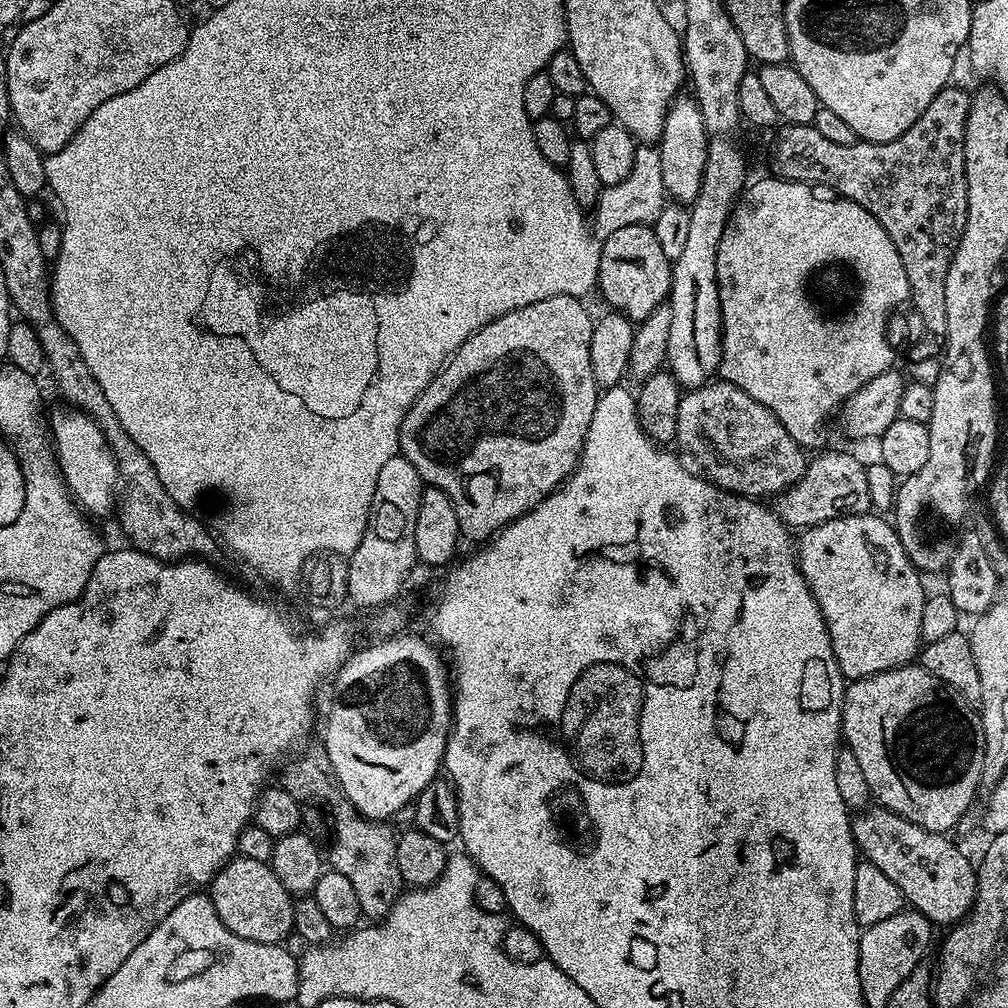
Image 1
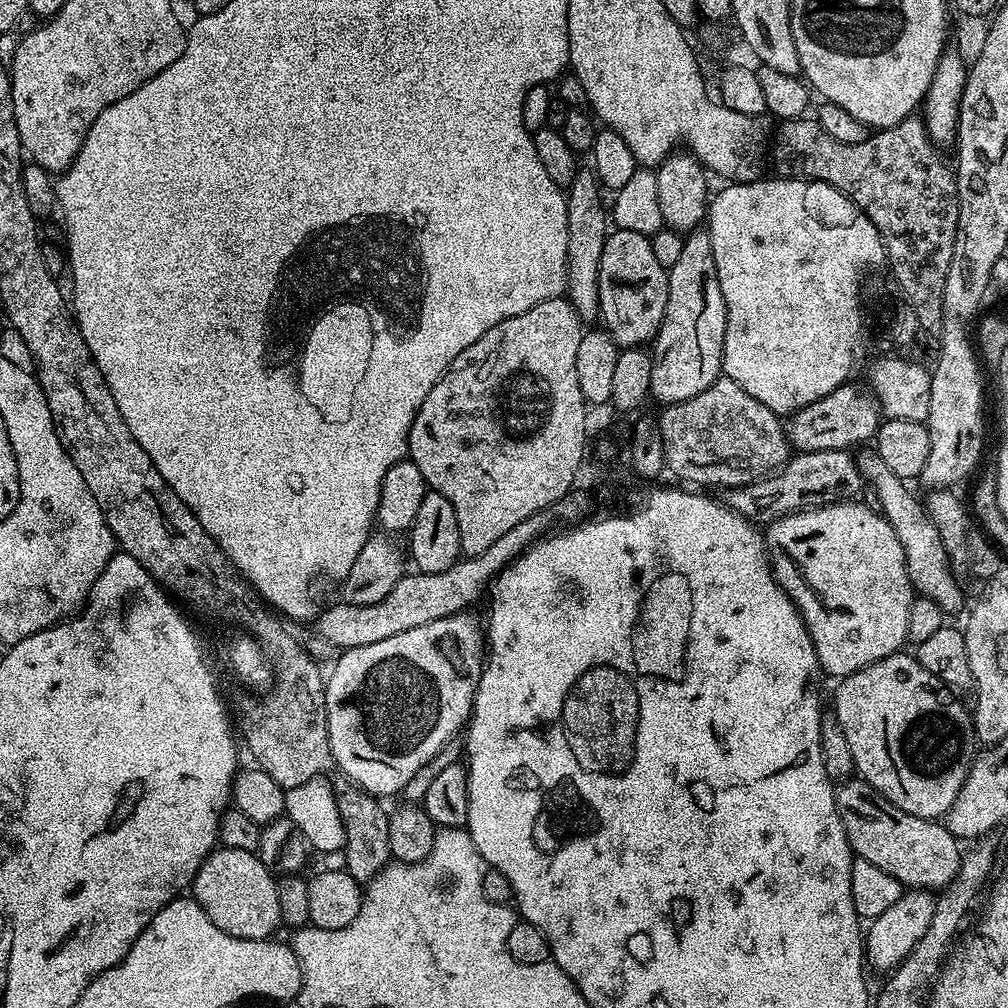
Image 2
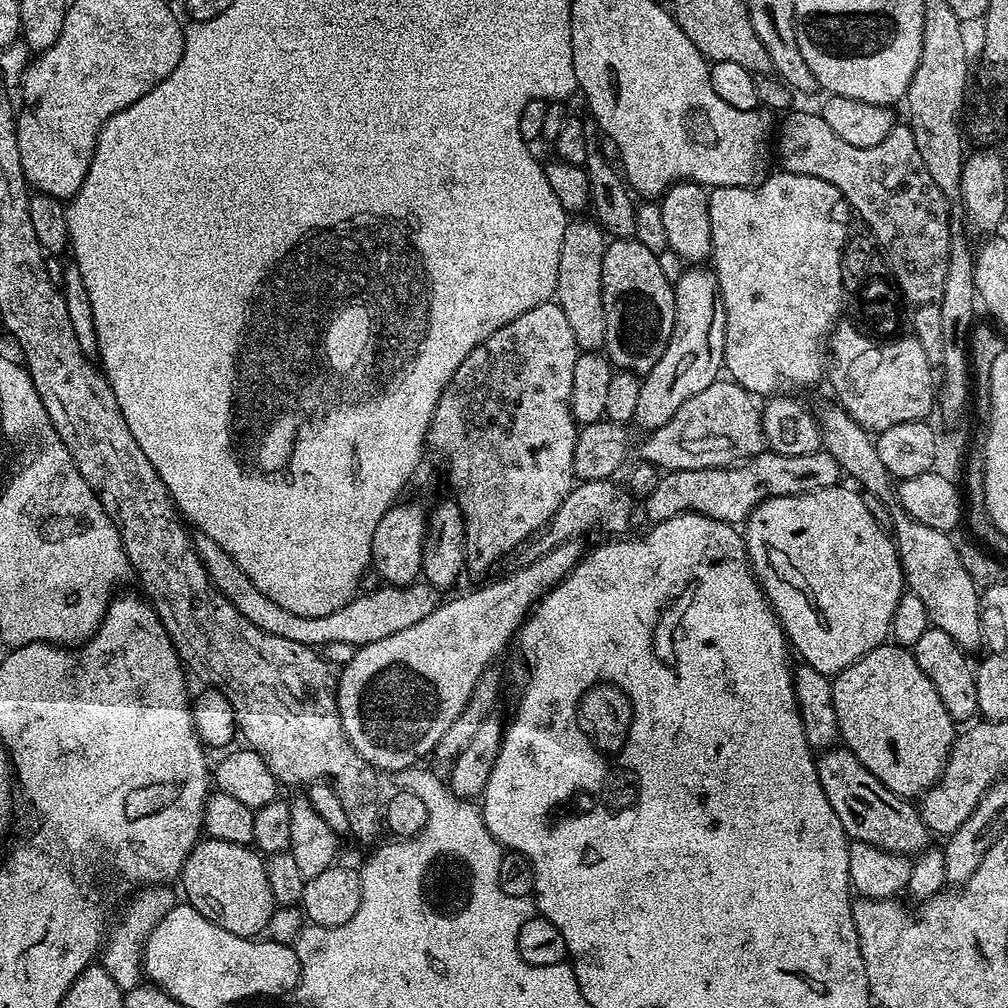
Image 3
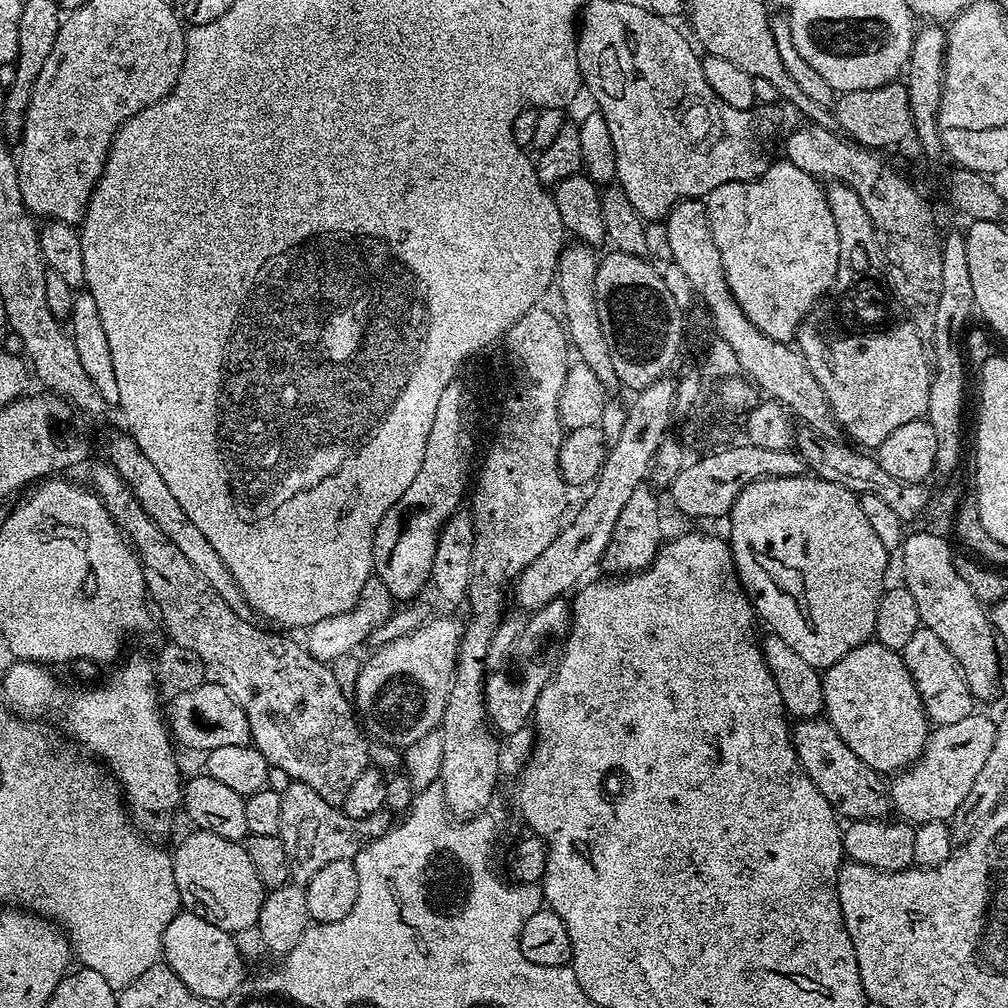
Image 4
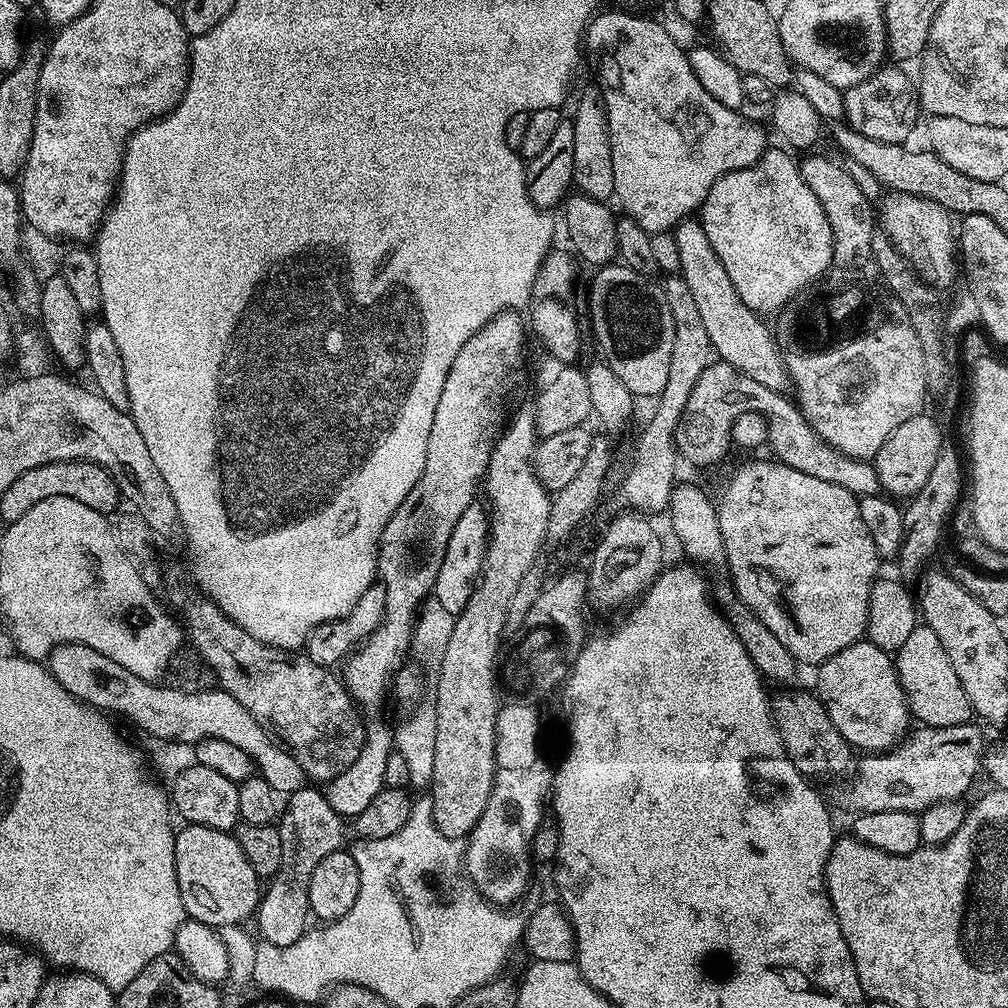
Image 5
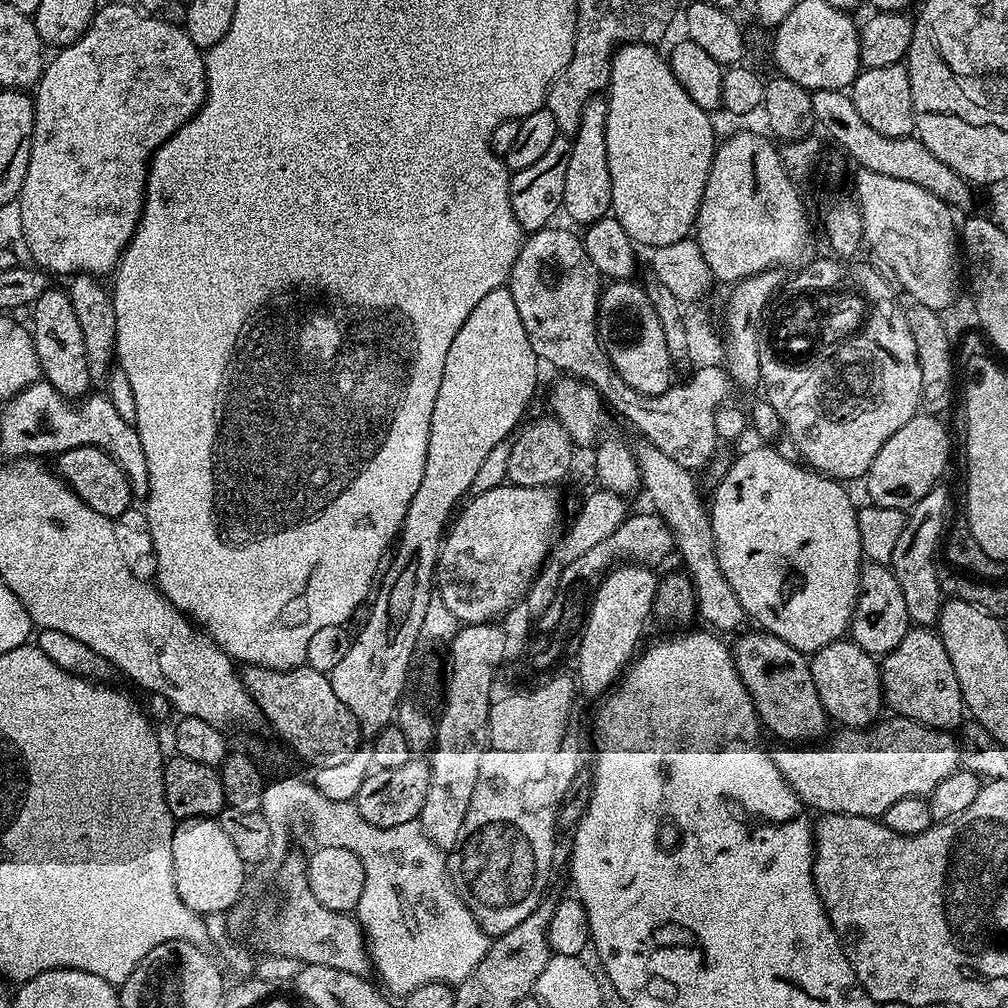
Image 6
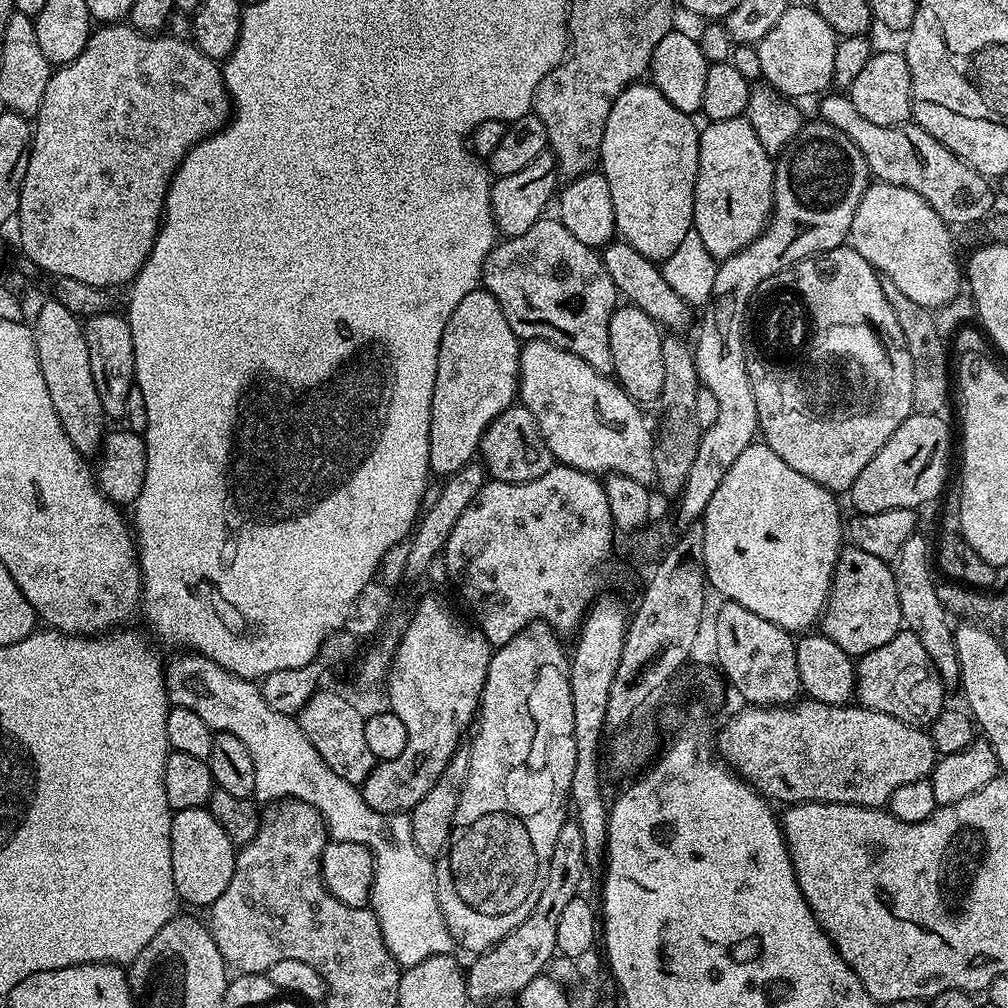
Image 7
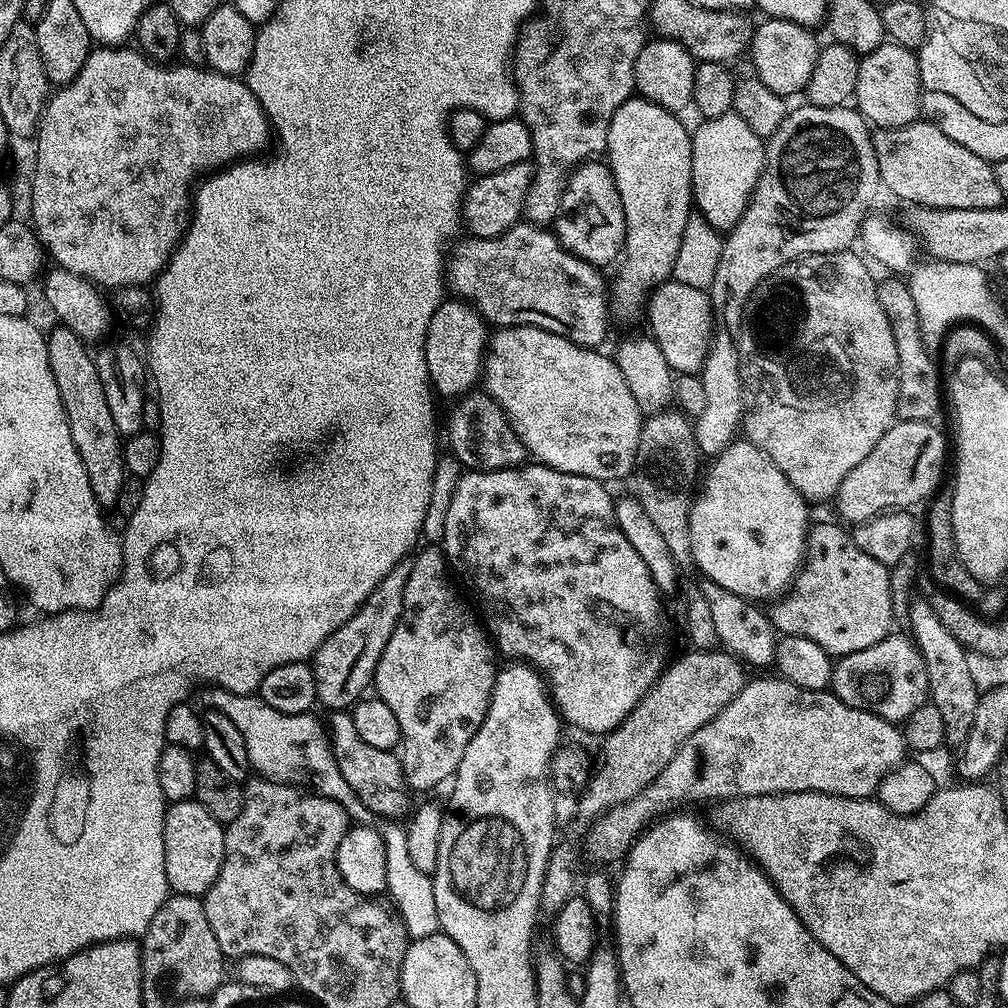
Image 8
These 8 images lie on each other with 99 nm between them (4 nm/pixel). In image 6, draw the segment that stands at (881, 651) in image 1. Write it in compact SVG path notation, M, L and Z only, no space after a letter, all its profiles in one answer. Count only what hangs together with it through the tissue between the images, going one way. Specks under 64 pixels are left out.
M764 446L768 448L752 448L749 452L744 452L735 461L734 459L729 463L728 471L723 476L719 477L716 488L716 493L713 494L712 500L710 496L710 515L712 518L712 529L714 530L714 542L716 543L716 553L718 554L718 566L722 566L722 574L726 574L726 582L730 582L730 586L734 590L734 594L738 594L738 602L742 602L745 613L749 617L752 616L757 620L759 627L770 633L772 636L782 638L782 642L786 642L790 646L794 646L794 650L805 654L811 654L822 650L822 646L830 646L830 642L841 639L849 631L852 622L852 613L856 611L856 597L860 594L860 569L862 567L862 557L864 556L862 542L859 540L858 518L856 517L858 504L852 501L852 496L847 492L845 485L841 481L833 480L830 476L825 476L807 466L803 463L797 462L795 459L787 460L780 452L775 452L772 446Z

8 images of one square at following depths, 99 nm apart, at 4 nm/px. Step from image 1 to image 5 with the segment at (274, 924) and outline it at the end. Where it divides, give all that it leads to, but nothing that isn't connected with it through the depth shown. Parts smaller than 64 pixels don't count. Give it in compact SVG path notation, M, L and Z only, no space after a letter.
M197 824L181 829L176 832L176 877L185 913L217 930L243 925L243 920L257 911L262 880L254 866L250 866L246 854L242 854L235 835Z

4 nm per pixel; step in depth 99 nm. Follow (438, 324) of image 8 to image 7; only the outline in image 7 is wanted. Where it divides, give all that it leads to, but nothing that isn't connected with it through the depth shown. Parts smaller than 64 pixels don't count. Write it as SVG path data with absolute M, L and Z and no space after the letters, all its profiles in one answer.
M483 287L458 302L438 346L438 374L430 406L430 454L433 477L447 478L474 460L485 430L514 404L520 383L521 341L510 330L502 306Z

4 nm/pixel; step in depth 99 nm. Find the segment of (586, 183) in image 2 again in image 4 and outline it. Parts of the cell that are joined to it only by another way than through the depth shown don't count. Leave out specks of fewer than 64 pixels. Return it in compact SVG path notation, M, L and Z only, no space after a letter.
M579 242L569 243L560 252L560 261L556 263L555 287L560 287L560 304L564 307L562 311L562 323L568 334L568 343L571 351L576 352L579 359L586 366L590 366L590 370L594 370L594 375L598 377L598 382L602 382L602 386L606 390L612 388L619 389L621 387L618 374L614 374L614 362L610 362L610 345L606 343L606 334L602 330L602 322L598 319L598 298L596 297L596 275L598 274L598 266L600 265L600 256L597 249L590 244L581 244Z

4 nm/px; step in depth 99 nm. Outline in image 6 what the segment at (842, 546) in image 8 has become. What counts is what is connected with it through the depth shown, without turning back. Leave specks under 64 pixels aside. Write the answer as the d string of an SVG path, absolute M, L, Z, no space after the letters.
M865 563L860 569L860 594L856 597L856 611L852 613L851 640L871 656L882 658L890 650L894 650L894 646L898 646L902 638L906 638L909 627L906 602L892 569L883 564Z

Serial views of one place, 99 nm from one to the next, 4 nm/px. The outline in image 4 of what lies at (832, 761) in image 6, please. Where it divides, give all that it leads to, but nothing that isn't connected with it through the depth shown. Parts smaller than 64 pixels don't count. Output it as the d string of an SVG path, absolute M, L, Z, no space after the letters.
M973 714L958 722L941 724L931 729L928 744L920 759L911 768L904 769L890 784L890 799L893 809L901 812L905 821L919 826L930 822L951 821L962 806L970 786L978 779L990 750L994 747L997 721L988 716Z

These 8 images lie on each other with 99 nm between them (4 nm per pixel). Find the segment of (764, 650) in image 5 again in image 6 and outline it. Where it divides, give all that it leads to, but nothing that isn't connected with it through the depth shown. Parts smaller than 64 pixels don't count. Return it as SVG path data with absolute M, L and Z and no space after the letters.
M640 442L640 445L635 445L634 451L640 467L640 483L643 491L648 491L653 504L651 507L656 515L668 523L675 551L678 556L680 552L681 558L684 559L682 568L695 588L696 612L699 619L704 619L708 623L705 625L717 633L739 633L745 627L746 613L742 602L738 602L738 594L734 594L730 582L726 582L726 574L722 574L722 566L718 566L712 518L706 507L705 497L704 500L700 497L700 492L692 481L695 480L693 473L678 466L674 458L666 458L662 450L658 450L650 443Z

